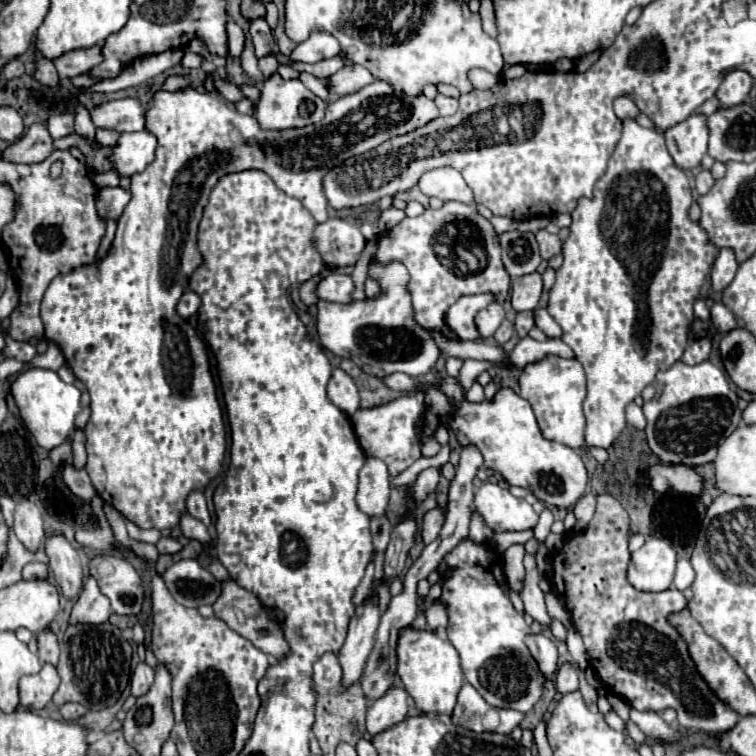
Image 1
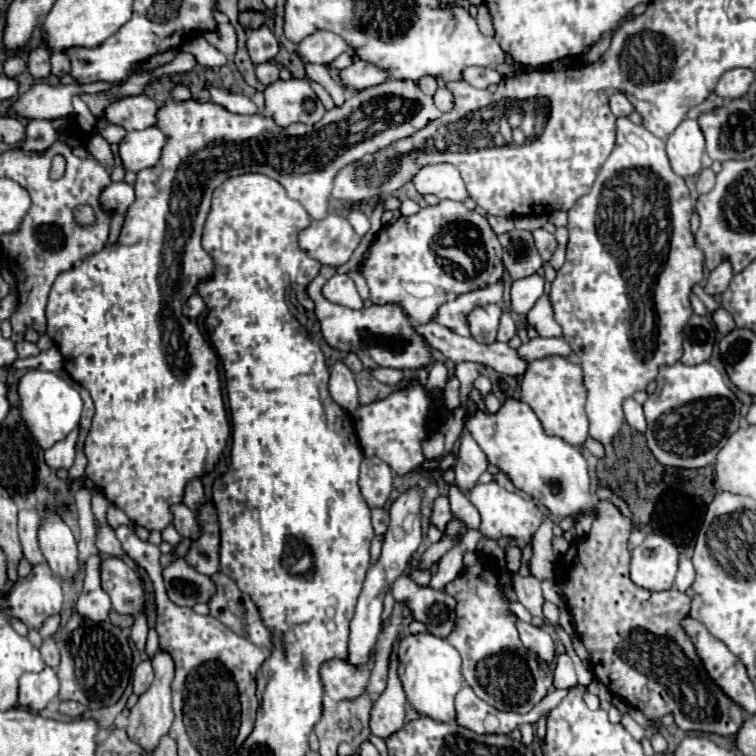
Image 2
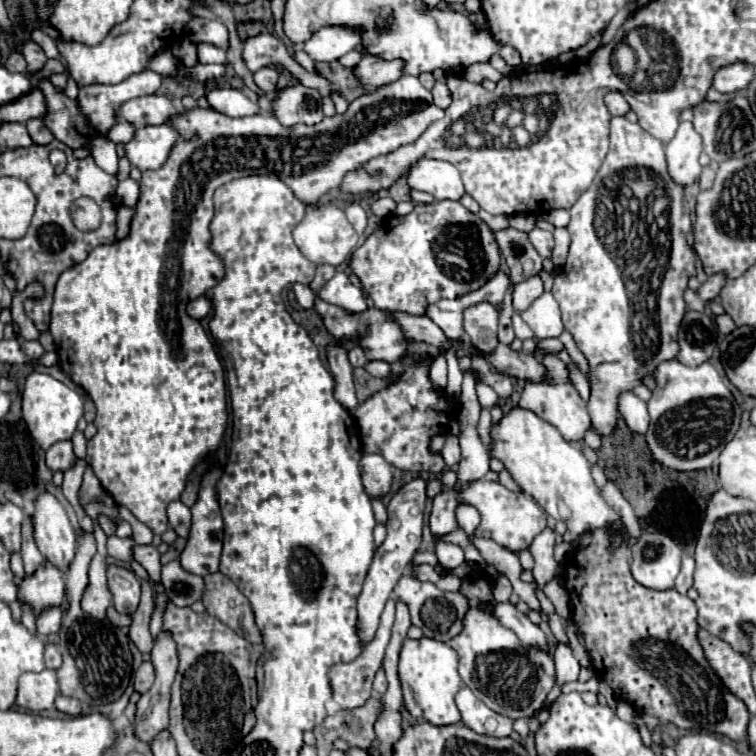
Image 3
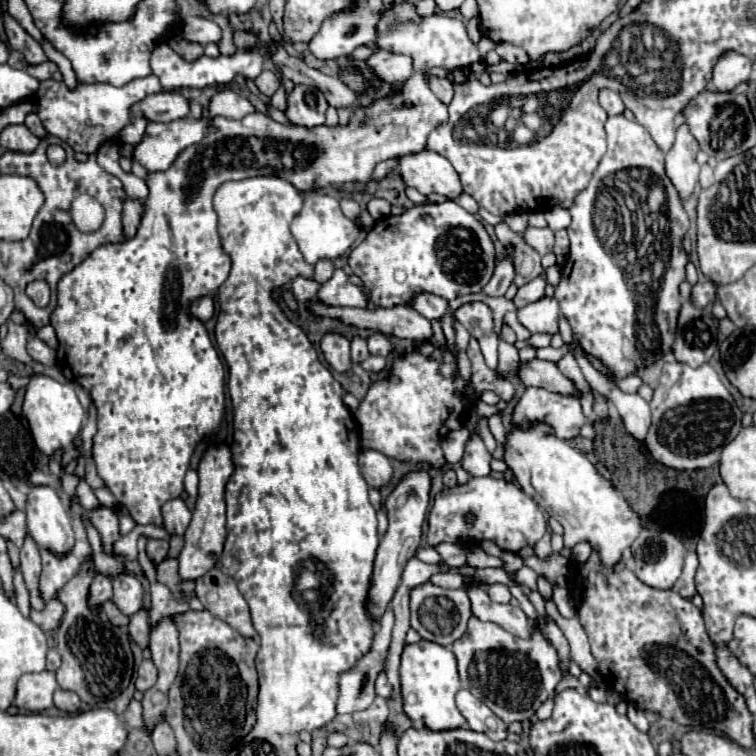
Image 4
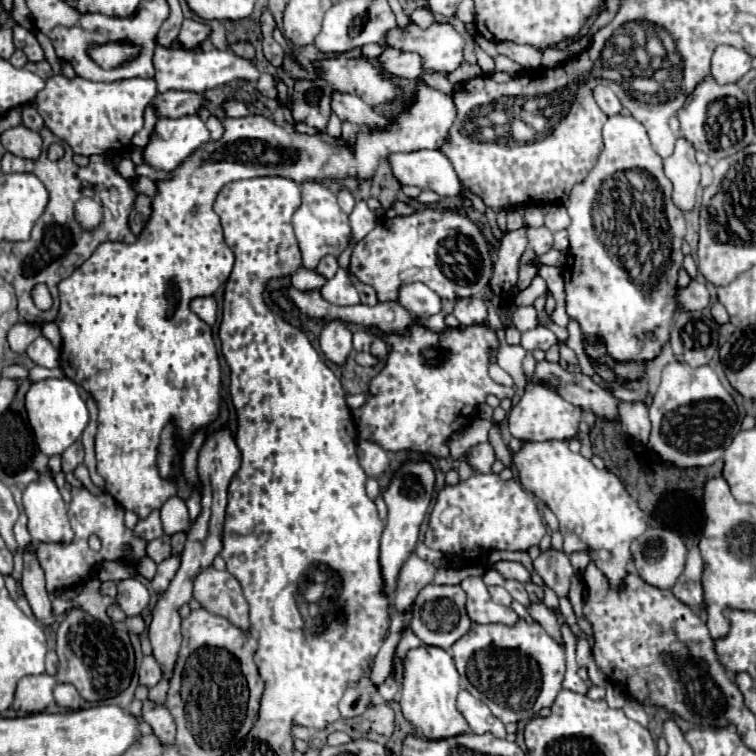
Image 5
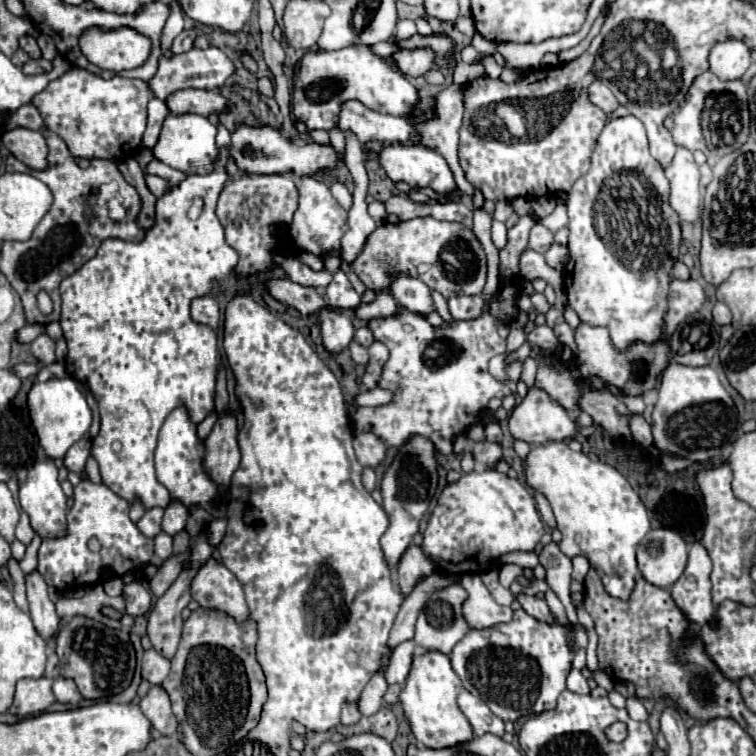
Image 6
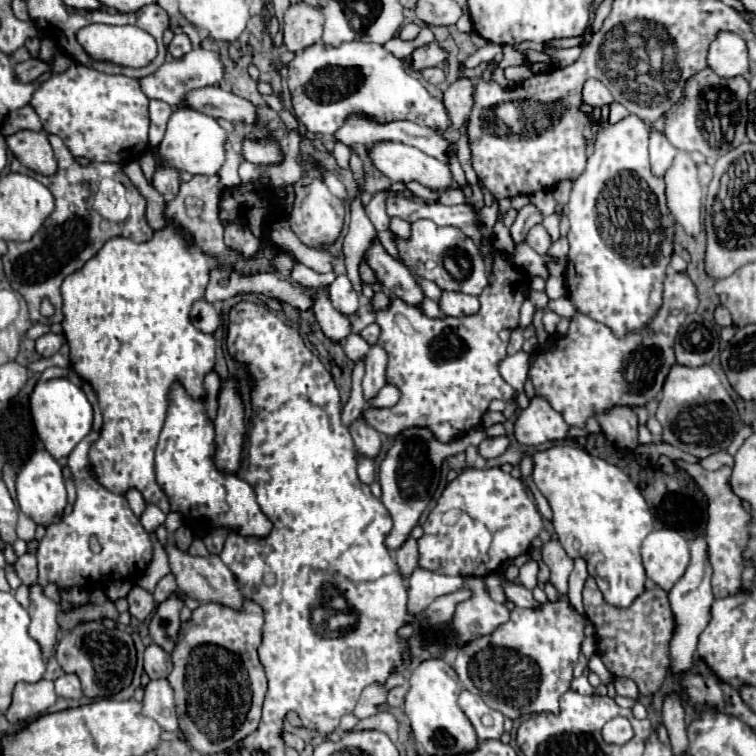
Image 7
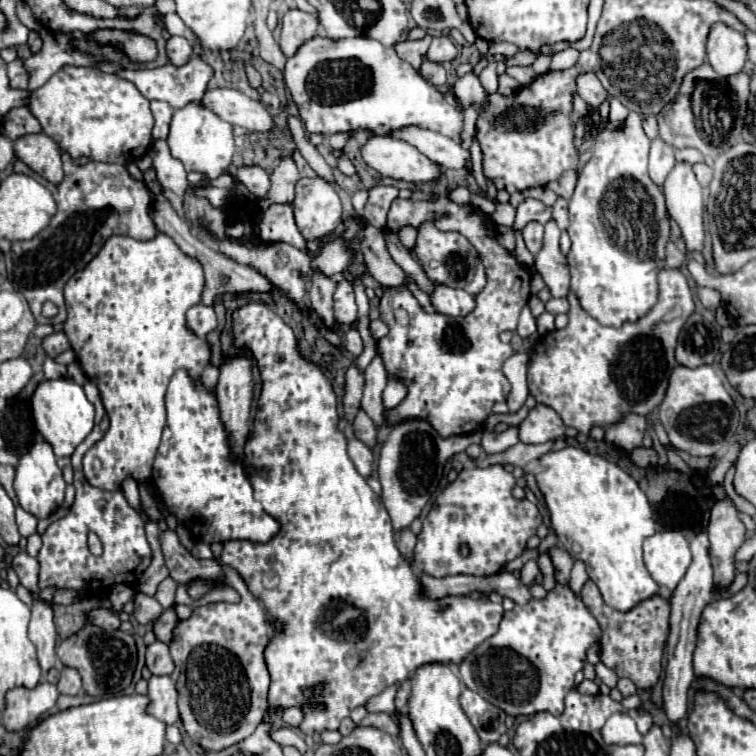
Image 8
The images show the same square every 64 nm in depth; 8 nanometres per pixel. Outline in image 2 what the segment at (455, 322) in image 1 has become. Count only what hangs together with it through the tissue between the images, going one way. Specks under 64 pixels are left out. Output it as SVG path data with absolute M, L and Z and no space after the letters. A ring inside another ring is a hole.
M492 284L484 290L478 292L468 292L458 296L454 302L444 304L438 314L436 314L436 322L450 328L452 332L456 332L458 336L470 336L470 328L468 328L468 314L470 310L474 310L476 306L486 306L492 302L502 302L502 290L504 284Z

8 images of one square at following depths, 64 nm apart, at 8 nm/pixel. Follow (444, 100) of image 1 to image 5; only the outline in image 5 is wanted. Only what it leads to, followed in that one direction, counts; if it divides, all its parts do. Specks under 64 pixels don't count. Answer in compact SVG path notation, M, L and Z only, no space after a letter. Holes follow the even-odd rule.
M432 72L432 74L426 74L422 80L424 80L430 88L434 88L434 90L440 90L440 92L454 92L454 86L448 82L446 74Z

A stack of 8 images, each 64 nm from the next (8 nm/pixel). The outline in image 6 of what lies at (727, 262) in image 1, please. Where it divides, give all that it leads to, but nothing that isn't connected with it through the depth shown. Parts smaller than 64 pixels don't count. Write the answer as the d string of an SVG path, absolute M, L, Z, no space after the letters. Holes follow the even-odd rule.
M672 280L670 282L670 302L666 314L666 336L692 312L698 312L706 302L704 288L696 280Z

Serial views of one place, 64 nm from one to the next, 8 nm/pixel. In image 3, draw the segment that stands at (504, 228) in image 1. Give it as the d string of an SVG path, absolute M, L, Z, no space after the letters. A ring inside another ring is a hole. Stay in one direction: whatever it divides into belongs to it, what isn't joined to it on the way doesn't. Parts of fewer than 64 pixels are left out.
M480 212L480 218L482 218L482 220L484 220L484 222L494 230L494 232L498 232L498 230L510 226L506 216L492 216L492 214L488 214L488 212Z

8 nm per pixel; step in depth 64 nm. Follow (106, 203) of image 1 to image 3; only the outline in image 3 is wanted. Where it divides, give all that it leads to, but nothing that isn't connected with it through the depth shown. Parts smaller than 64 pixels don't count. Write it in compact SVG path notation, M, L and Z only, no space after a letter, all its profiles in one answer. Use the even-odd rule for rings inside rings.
M126 178L126 180L118 182L118 188L114 190L114 204L132 208L138 202L138 196L140 196L138 182L132 178Z

